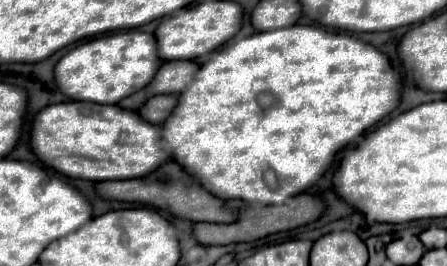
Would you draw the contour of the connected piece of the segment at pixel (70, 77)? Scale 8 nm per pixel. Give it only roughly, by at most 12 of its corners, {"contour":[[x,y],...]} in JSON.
{"contour":[[155,34],[79,44],[55,66],[73,100],[119,104],[159,70]]}

